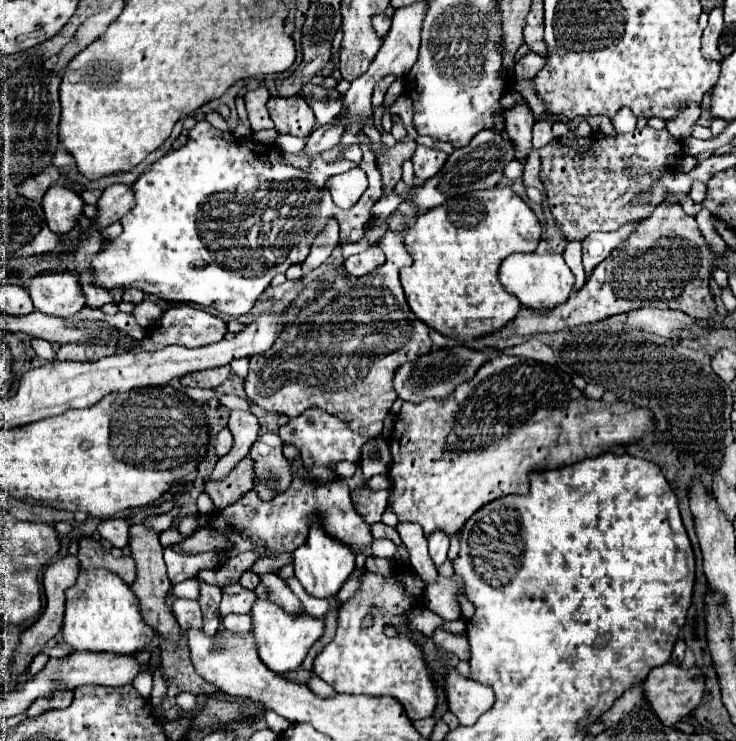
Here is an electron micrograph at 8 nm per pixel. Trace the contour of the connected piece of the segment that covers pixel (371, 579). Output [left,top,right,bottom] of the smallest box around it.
[314,565,436,719]

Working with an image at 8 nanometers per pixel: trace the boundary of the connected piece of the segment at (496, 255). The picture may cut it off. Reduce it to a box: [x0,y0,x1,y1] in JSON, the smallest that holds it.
[400,187,542,343]

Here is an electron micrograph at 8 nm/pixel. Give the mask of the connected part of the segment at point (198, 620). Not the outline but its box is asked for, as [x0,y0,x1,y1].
[172,599,202,631]

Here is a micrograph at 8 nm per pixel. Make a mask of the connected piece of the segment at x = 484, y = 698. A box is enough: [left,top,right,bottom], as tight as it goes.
[444,669,496,725]

